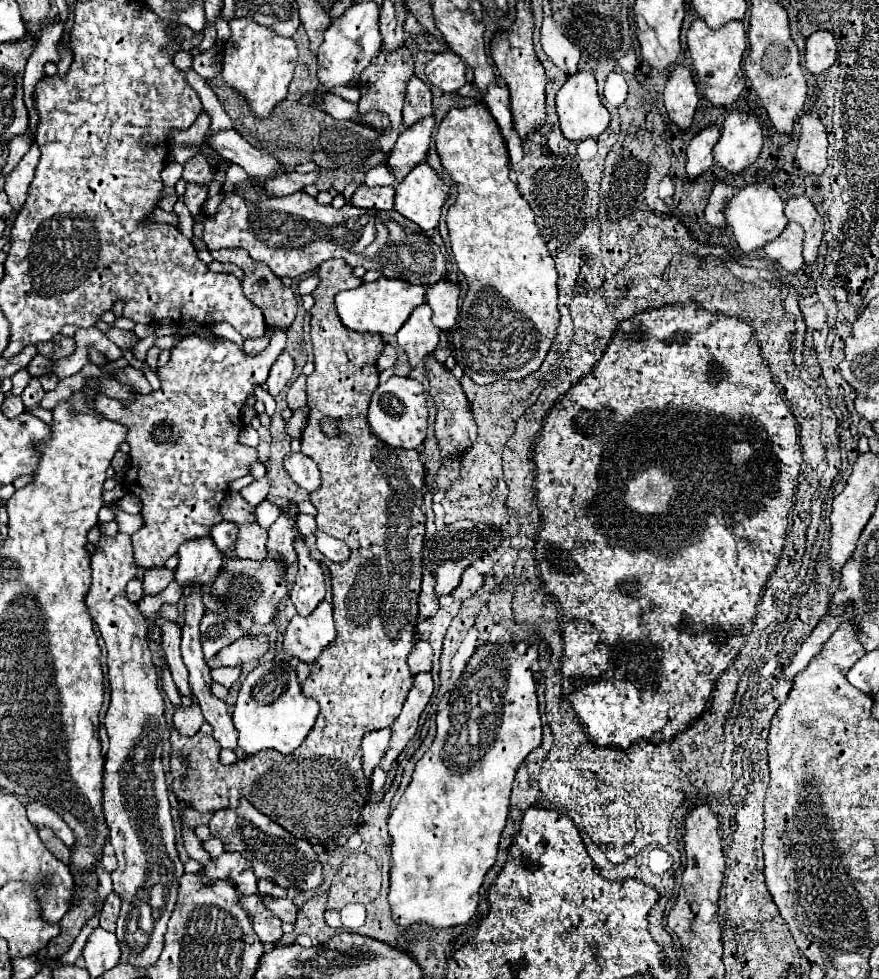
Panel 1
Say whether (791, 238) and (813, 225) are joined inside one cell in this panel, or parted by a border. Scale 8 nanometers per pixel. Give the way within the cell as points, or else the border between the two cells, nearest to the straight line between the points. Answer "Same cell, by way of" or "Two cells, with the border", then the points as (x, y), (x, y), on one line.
Two cells, with the border (788, 221), (800, 224), (803, 227), (803, 230), (805, 231), (806, 236), (804, 241), (803, 256)

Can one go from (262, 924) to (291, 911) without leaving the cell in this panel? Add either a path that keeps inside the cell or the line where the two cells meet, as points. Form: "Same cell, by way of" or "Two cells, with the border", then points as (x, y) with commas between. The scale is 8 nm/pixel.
Two cells, with the border (258, 895), (261, 899), (261, 902), (268, 909), (270, 909), (270, 911), (275, 916), (277, 916), (277, 918), (280, 918), (282, 920), (282, 923)

